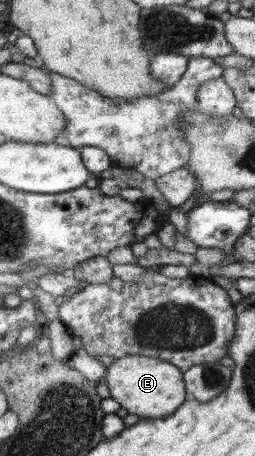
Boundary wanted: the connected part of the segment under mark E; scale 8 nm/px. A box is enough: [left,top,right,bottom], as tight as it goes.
[103,355,189,419]

